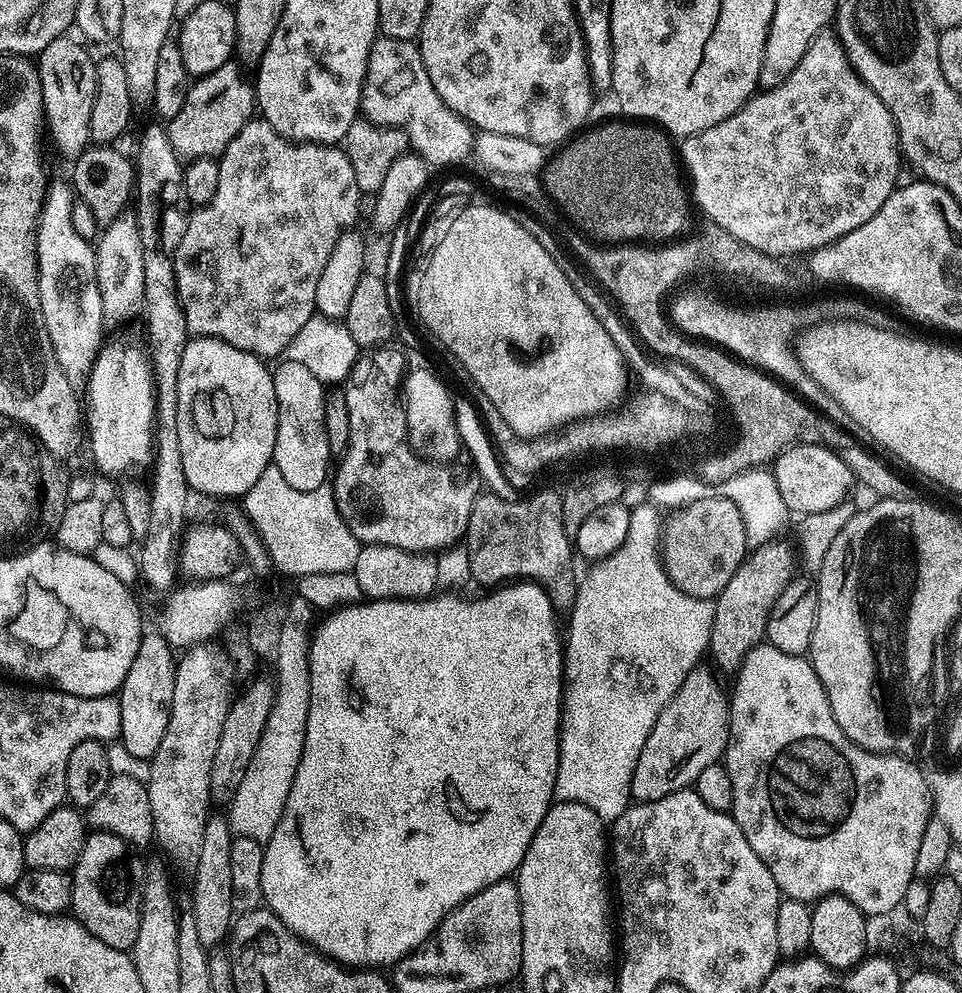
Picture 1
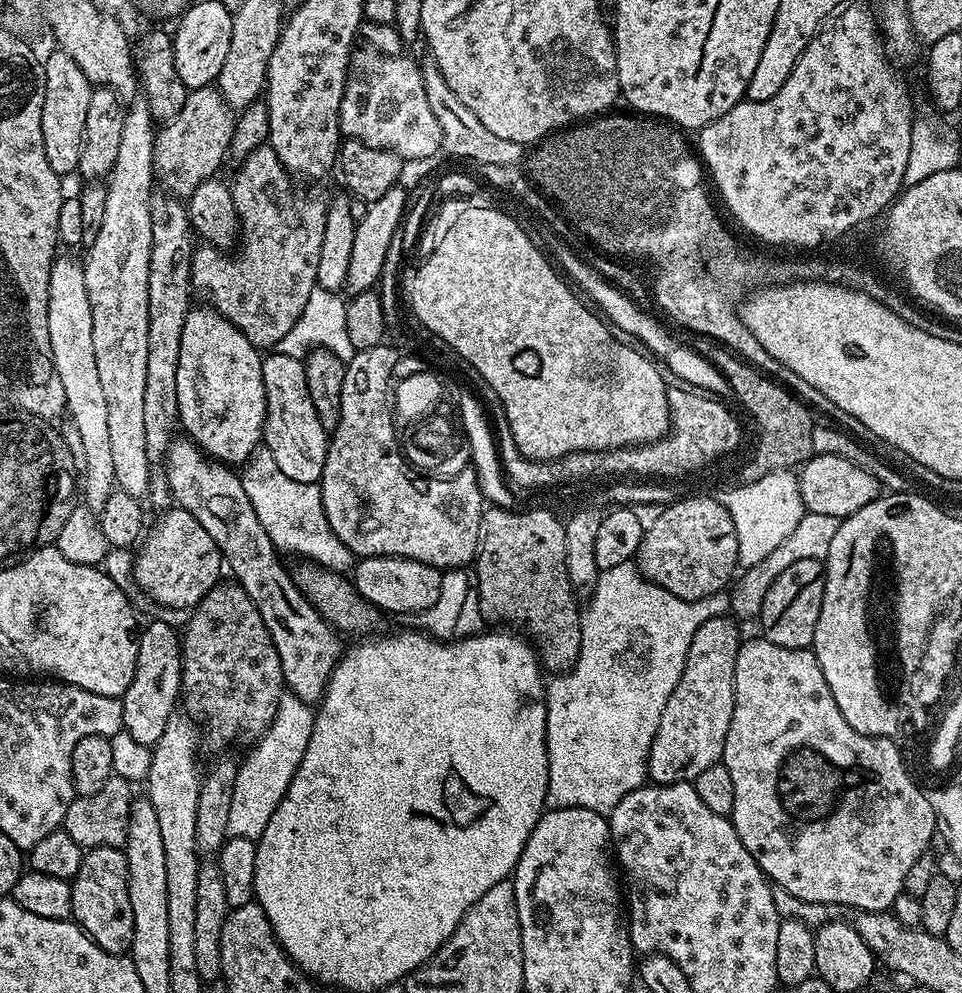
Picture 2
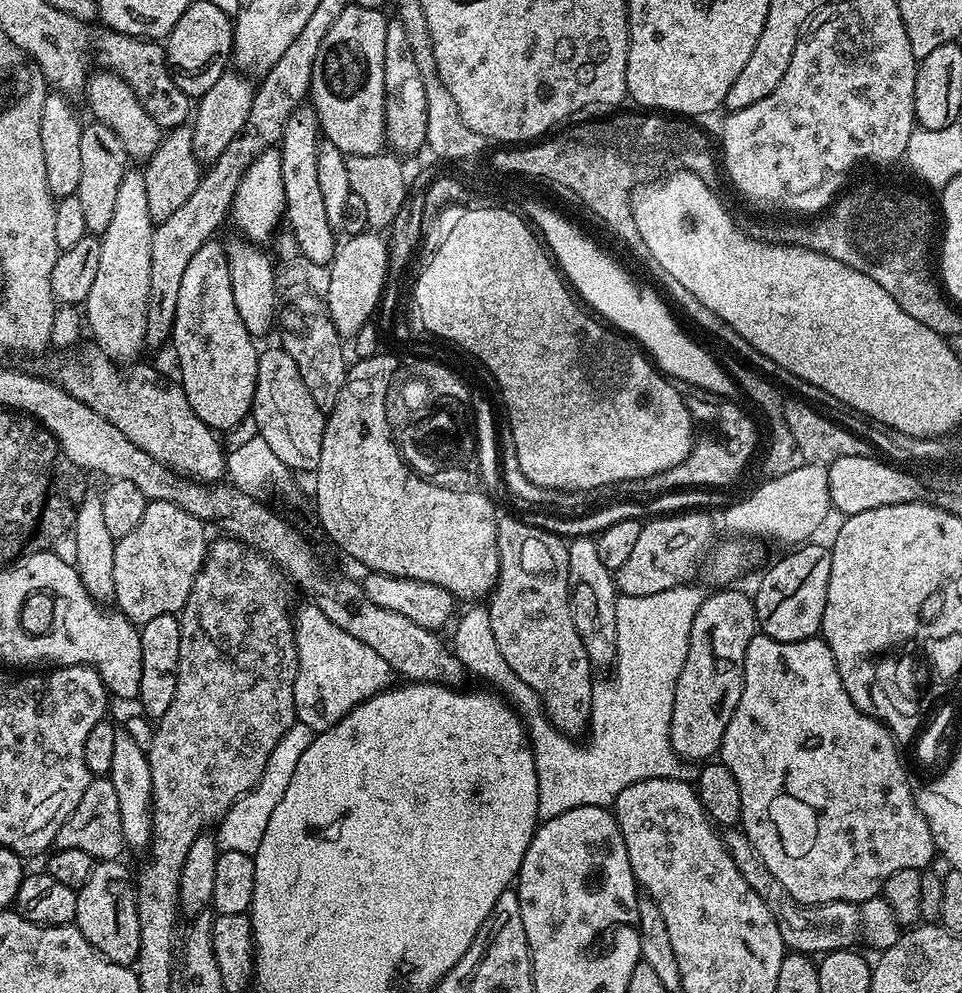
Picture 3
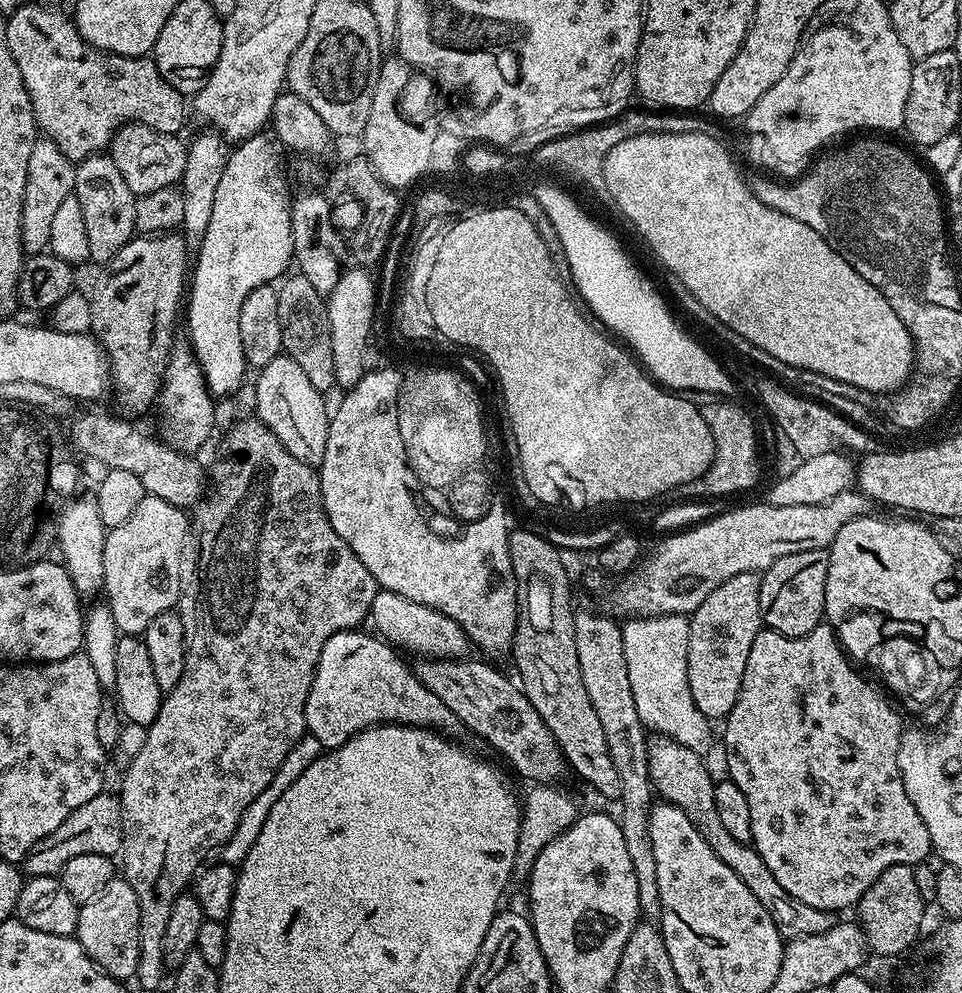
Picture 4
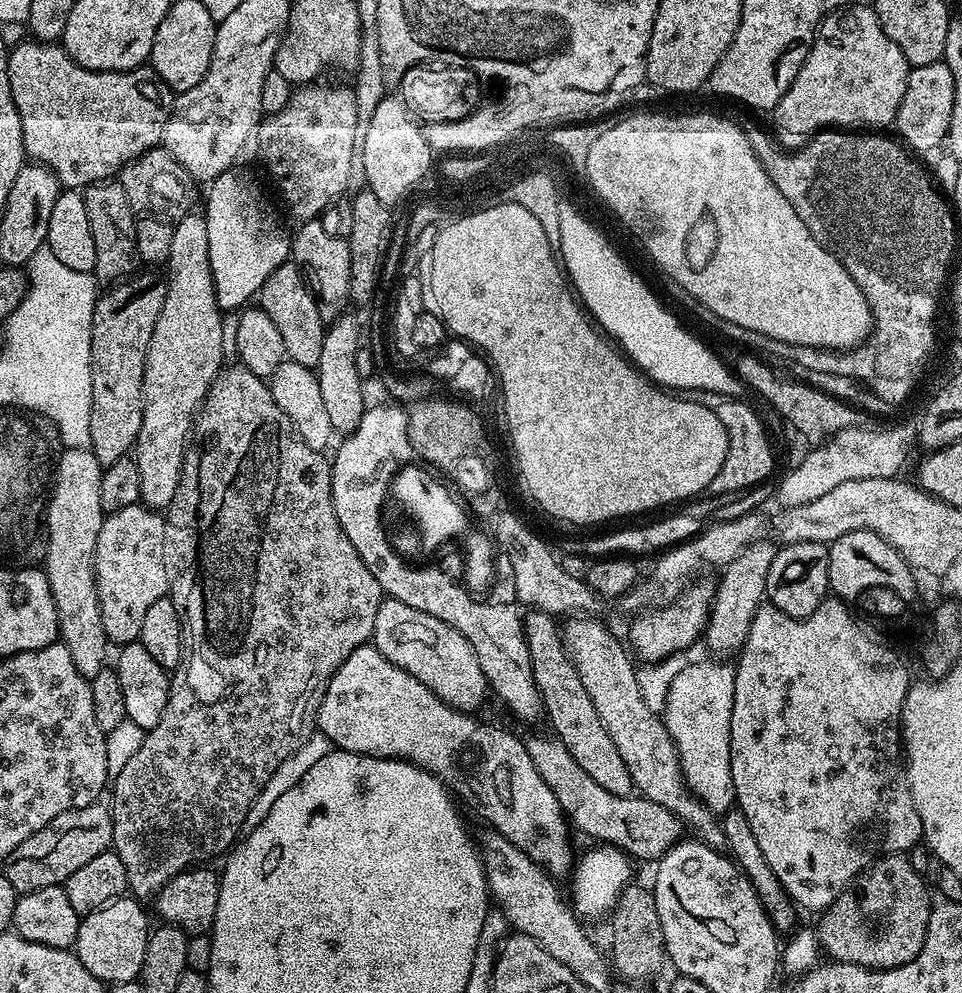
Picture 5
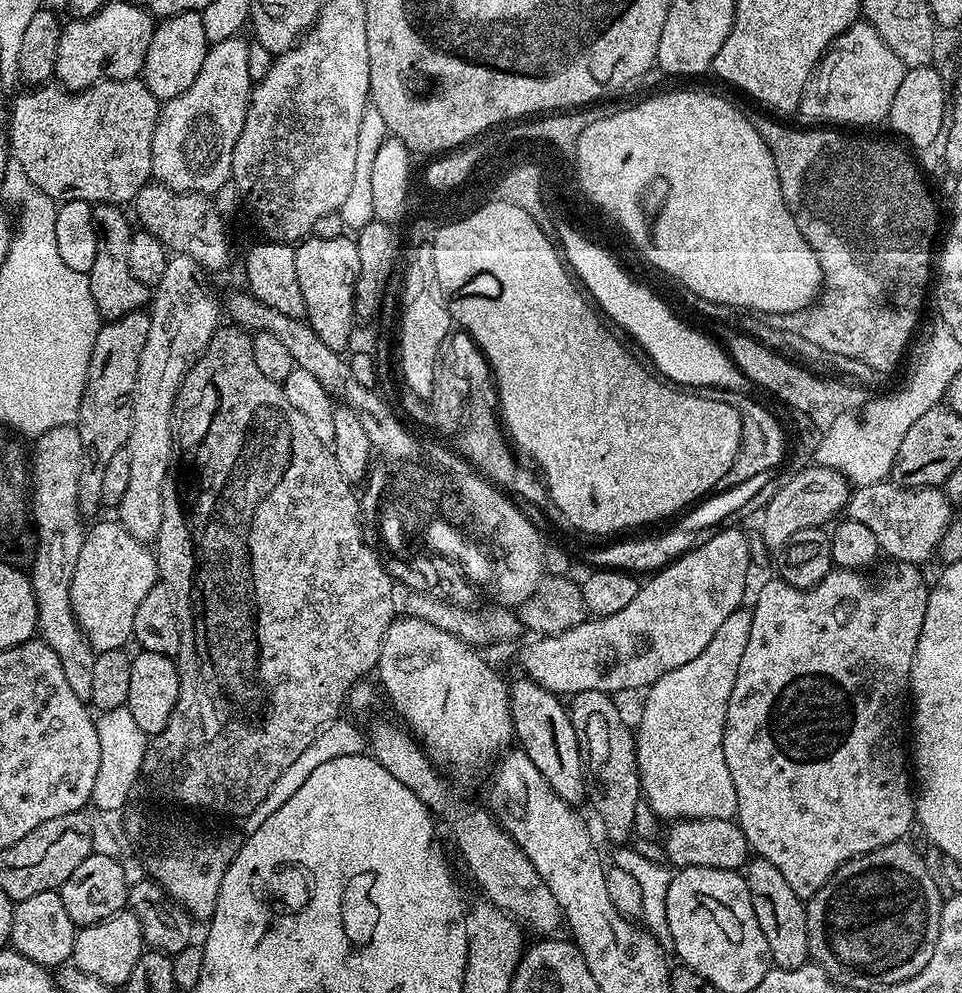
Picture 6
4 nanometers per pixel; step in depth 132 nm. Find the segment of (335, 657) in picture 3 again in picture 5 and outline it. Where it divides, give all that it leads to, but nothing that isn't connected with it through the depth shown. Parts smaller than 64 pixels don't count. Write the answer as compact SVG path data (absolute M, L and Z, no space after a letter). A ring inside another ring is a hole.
M367 643L363 644L358 650L354 650L354 654L350 654L350 658L346 658L346 662L342 662L342 666L338 666L336 673L330 678L330 682L326 686L326 694L322 698L320 709L316 715L316 727L323 736L330 738L333 749L341 752L353 752L359 756L385 756L387 760L409 760L410 763L425 768L427 772L434 774L447 786L453 797L459 798L461 801L464 799L482 819L489 820L492 823L489 825L495 831L506 837L514 846L518 846L520 852L526 853L549 876L553 878L567 877L574 867L574 855L572 856L572 840L568 837L568 832L570 833L568 817L564 815L562 806L558 806L558 798L554 798L554 792L550 790L550 786L546 786L546 782L542 782L542 776L538 774L538 770L534 766L534 760L530 758L527 745L523 739L519 740L514 733L507 732L506 729L499 728L496 724L487 724L484 720L475 720L476 718L475 715L459 712L456 708L451 708L446 702L442 702L442 698L438 698L432 690L422 686L422 682L418 682L418 678L414 678L406 670L394 666L394 662L390 662L375 646Z

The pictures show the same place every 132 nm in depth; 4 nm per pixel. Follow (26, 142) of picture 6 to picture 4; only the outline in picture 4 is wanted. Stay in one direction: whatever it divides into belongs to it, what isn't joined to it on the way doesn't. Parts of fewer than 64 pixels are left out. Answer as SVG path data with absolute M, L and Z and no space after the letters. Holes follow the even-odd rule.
M26 2L7 17L6 42L18 70L22 70L22 82L30 94L37 129L74 162L87 156L103 153L109 147L114 134L124 124L139 122L154 130L179 133L184 124L185 93L174 90L162 74L158 74L156 61L148 56L119 56L90 46L76 28L76 21L64 12L43 8L40 4Z

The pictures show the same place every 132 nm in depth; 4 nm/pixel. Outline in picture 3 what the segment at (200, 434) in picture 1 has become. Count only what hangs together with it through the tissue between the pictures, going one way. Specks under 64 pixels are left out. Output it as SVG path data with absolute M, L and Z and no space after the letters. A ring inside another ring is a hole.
M216 242L204 244L202 250L198 250L198 254L190 258L186 271L182 274L170 344L171 347L176 347L176 360L180 363L178 382L184 387L186 398L190 398L194 414L198 414L198 418L202 418L206 426L225 434L231 428L238 427L243 420L249 419L260 361L257 341L248 333L246 326L242 326L242 318L238 318L238 306L234 306L234 290L230 286L228 258L225 249L220 249Z

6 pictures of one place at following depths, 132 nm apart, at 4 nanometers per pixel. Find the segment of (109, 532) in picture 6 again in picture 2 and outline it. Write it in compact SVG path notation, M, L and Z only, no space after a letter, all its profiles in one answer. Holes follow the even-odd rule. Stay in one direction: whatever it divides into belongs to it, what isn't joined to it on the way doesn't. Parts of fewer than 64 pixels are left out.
M172 506L161 516L164 517L153 528L151 525L147 529L135 549L132 562L134 584L154 603L160 604L161 609L191 610L210 589L221 583L222 557L218 546L214 546L214 538L206 534L194 514L182 507Z

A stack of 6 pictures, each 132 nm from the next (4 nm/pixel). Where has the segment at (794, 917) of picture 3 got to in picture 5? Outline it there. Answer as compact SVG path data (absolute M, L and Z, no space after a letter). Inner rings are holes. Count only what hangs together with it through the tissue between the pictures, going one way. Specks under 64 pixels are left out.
M577 614L565 619L562 624L564 649L572 660L574 670L578 670L578 678L582 678L582 686L586 686L586 694L590 694L590 702L594 702L594 710L598 710L598 718L602 718L602 726L606 726L614 746L617 747L622 761L626 764L633 789L650 802L658 802L658 806L666 806L666 810L674 813L691 831L692 828L696 831L693 833L698 840L717 850L727 849L726 834L722 830L717 813L711 812L690 791L688 783L684 781L684 771L680 769L680 751L674 746L657 709L650 707L646 702L646 698L638 686L636 668L634 663L632 664L633 657L630 655L629 649L625 645L624 649L616 641L615 634L602 621L596 619L600 618L593 618L588 614Z

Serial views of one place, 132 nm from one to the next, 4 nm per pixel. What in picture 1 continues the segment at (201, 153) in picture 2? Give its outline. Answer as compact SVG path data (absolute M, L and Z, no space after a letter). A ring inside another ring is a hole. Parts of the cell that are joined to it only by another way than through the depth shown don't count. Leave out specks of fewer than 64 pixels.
M235 59L226 61L218 70L199 77L189 87L182 110L167 121L170 146L181 158L198 156L219 157L226 145L242 130L242 126L253 119L256 107L256 90L253 81L239 68Z

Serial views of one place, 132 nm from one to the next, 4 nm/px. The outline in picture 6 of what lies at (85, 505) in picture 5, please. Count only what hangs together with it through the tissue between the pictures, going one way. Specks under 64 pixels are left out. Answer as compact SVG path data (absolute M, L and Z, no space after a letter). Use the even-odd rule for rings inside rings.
M74 427L73 430L61 429L57 432L48 433L48 436L44 437L44 441L40 444L39 456L36 460L37 470L37 487L36 487L36 517L40 523L40 557L39 560L35 560L30 565L30 579L32 582L32 589L34 590L34 598L36 599L36 605L38 606L38 618L36 619L36 631L39 639L46 642L46 646L50 646L50 650L54 650L54 654L58 654L58 662L62 662L62 670L66 674L66 683L68 683L74 694L78 694L78 698L82 698L84 701L90 701L90 689L94 687L94 662L96 661L96 653L93 652L90 645L88 645L88 639L84 637L84 632L78 626L78 622L74 618L74 610L70 606L70 582L74 582L74 570L78 566L78 554L82 550L82 542L84 541L84 533L86 531L85 521L82 519L82 513L80 511L80 503L78 502L78 474L80 473L80 467L82 466L82 438L78 434L78 430Z

